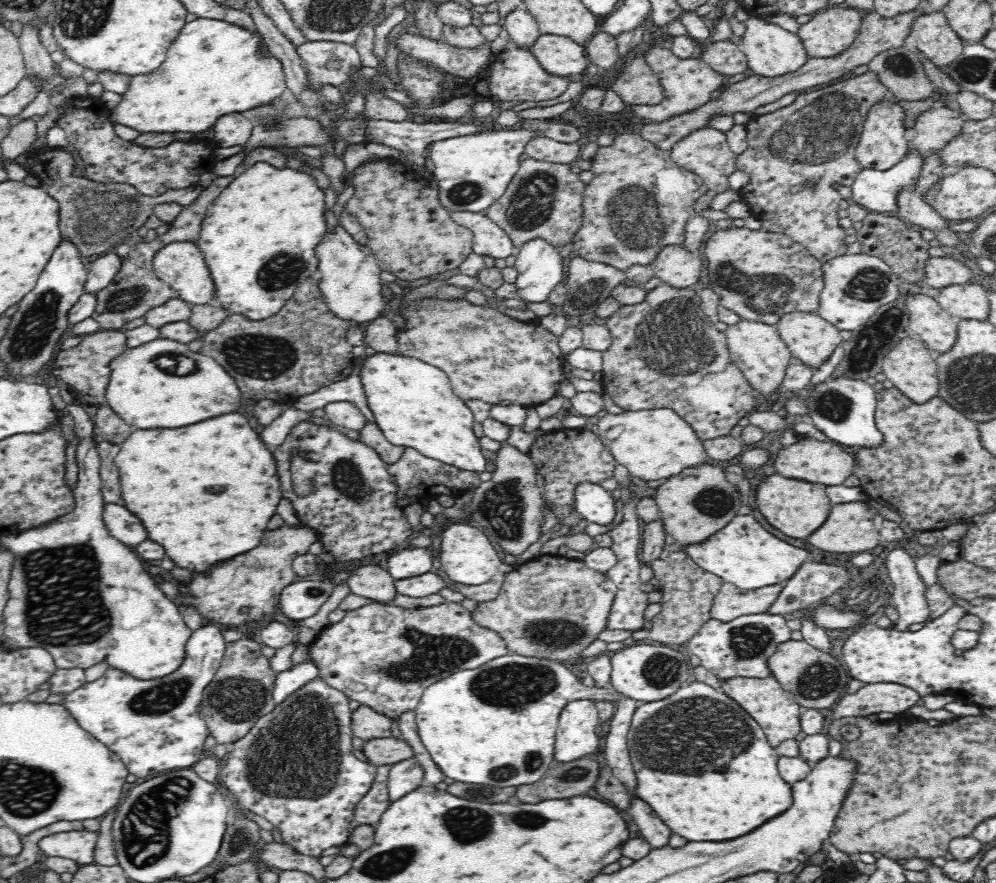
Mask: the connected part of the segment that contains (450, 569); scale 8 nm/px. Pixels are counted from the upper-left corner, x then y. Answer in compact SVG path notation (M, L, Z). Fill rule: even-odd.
M451 521L447 527L440 531L440 535L440 573L448 582L478 586L478 584L492 580L498 566L503 561L500 560L490 539L479 528L468 522Z

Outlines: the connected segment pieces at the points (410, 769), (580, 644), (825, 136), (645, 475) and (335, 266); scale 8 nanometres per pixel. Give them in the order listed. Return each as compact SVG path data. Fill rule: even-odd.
M412 757L409 762L396 763L390 767L388 775L389 801L400 800L408 792L425 784L424 770L416 757Z
M540 554L506 573L498 596L494 600L478 603L471 613L482 628L497 632L505 640L511 654L562 664L571 663L580 659L582 650L588 648L594 640L598 640L598 634L606 629L616 592L617 586L610 577L588 568L584 561L568 559L566 556Z
M867 71L862 75L856 75L848 80L839 81L834 84L825 83L818 88L814 88L814 91L802 92L797 96L797 99L793 101L790 105L785 106L781 109L778 109L774 112L767 113L765 115L755 115L744 124L747 132L747 149L742 152L742 154L737 155L737 169L744 171L749 176L749 181L747 186L744 186L744 189L740 189L741 200L746 202L749 206L749 210L752 215L760 220L761 228L768 232L782 233L790 237L790 239L802 244L804 248L807 248L810 251L810 254L817 258L823 263L827 260L833 259L836 256L842 256L846 254L846 232L842 227L840 227L840 217L838 217L838 204L842 200L842 196L839 194L839 189L841 186L852 187L854 179L859 171L863 169L863 166L856 160L855 157L855 147L857 146L857 141L863 130L864 122L866 116L868 116L868 111L878 100L883 100L889 92L887 88L882 84L882 81L878 78L878 75L875 72Z
M670 408L642 411L624 411L622 414L606 414L598 418L598 436L617 464L622 465L632 476L642 480L660 480L677 475L686 468L708 461L703 441Z
M338 224L332 232L323 236L315 253L319 262L317 269L322 273L319 291L332 313L356 325L383 316L382 312L387 305L384 303L380 284L382 269L378 265L378 259L374 258L366 245L356 243L346 229Z

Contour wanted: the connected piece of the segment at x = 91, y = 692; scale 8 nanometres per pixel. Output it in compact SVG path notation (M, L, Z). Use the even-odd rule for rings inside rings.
M204 622L187 640L186 658L182 666L169 675L152 680L140 680L124 671L108 668L102 677L87 682L65 695L62 705L86 732L118 754L122 762L128 766L130 774L135 774L139 782L140 778L144 780L155 777L158 772L192 768L202 758L205 751L204 740L209 735L209 728L198 712L202 694L206 686L212 682L217 668L222 665L226 643L220 625Z

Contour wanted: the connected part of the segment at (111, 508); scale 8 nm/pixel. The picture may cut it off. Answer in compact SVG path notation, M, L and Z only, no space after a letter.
M106 504L104 508L104 520L110 534L122 544L133 548L138 546L140 542L148 540L148 532L146 528L142 526L140 518L138 518L138 530L134 526L134 514L128 512L124 506L118 506L118 504Z

